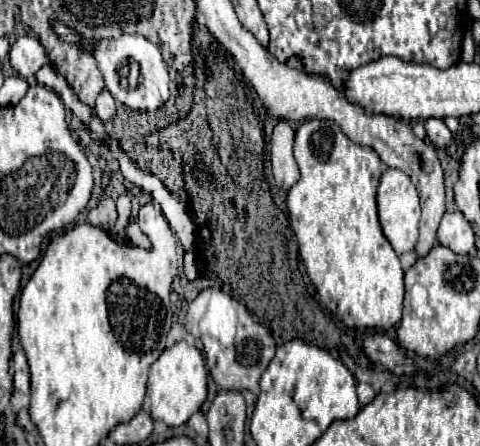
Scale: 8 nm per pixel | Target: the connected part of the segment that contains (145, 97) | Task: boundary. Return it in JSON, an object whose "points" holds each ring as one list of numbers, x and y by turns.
{"points":[[51,19,49,21,55,35,63,43,77,43,81,45,83,51,91,53,101,67,101,73,105,77,105,87,113,95,115,101,125,103,131,109,137,111,151,111,161,107,169,99,169,73,167,73,167,63,163,61,159,47,151,41,147,41,143,35,121,35,119,39,93,39,87,41,79,31,63,23,61,19]]}

